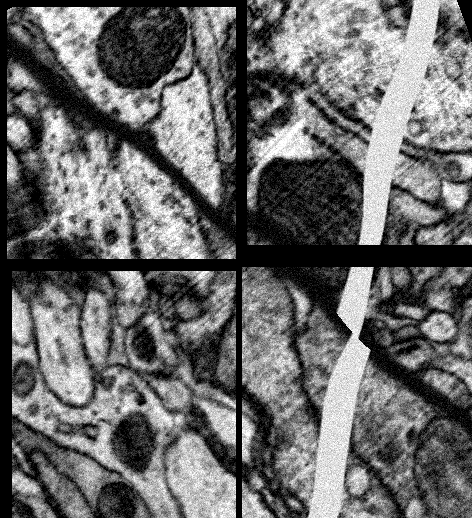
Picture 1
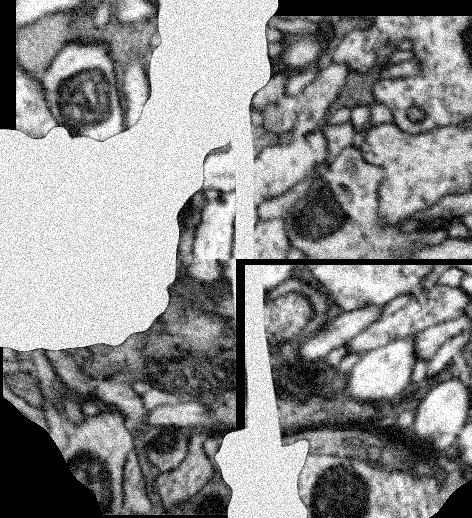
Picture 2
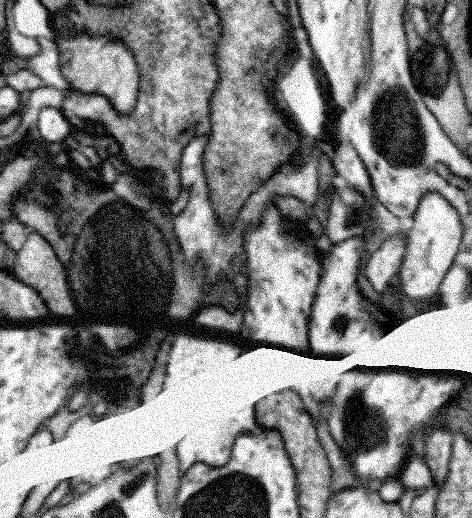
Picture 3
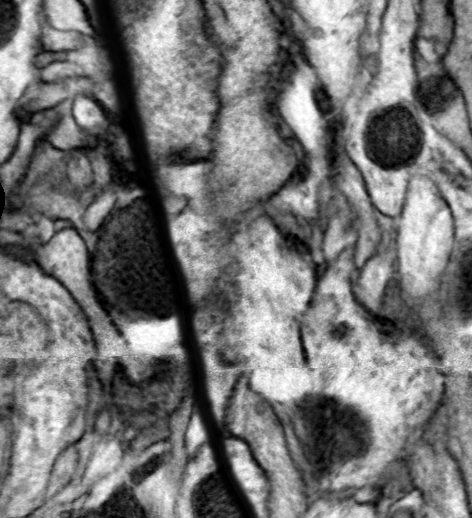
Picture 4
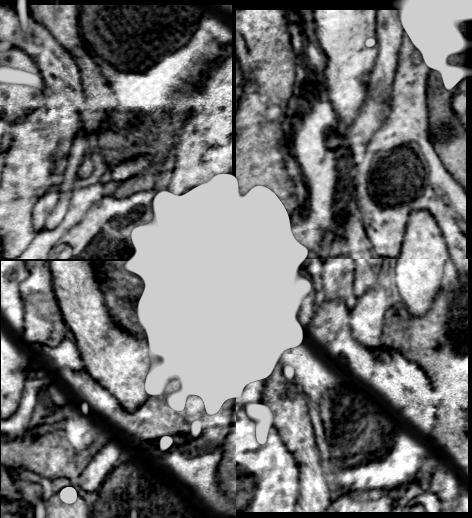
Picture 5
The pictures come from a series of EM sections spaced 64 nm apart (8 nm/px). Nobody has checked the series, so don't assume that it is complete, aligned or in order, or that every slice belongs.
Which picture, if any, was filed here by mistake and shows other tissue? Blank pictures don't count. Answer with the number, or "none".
2

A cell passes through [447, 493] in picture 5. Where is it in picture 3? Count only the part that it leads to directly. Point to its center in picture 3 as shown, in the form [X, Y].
[439, 444]

